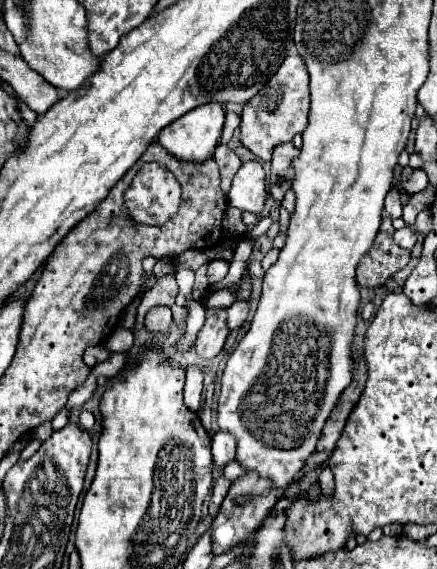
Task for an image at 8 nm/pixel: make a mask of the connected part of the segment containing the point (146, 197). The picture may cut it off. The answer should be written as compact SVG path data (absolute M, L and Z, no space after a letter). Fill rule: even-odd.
M156 162L144 164L125 192L125 208L131 210L133 218L145 225L161 225L177 212L181 203L181 186L177 178Z

